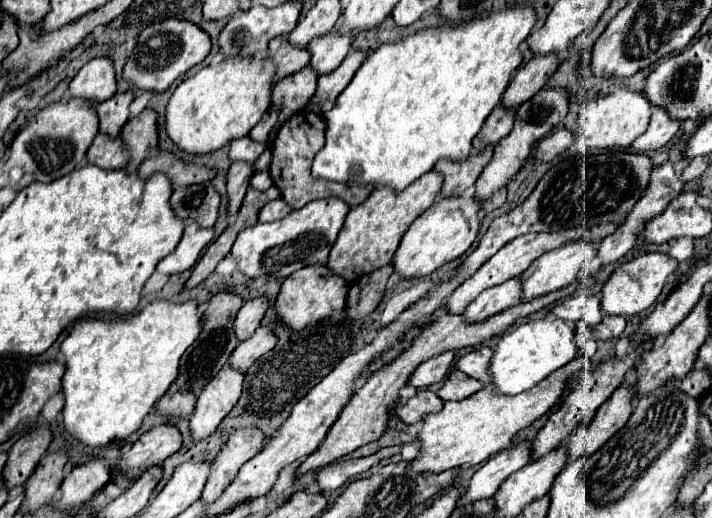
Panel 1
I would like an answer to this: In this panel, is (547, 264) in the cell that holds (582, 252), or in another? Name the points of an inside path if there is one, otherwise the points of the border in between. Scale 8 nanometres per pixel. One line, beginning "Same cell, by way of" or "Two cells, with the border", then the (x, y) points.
Same cell, by way of (558, 268)

